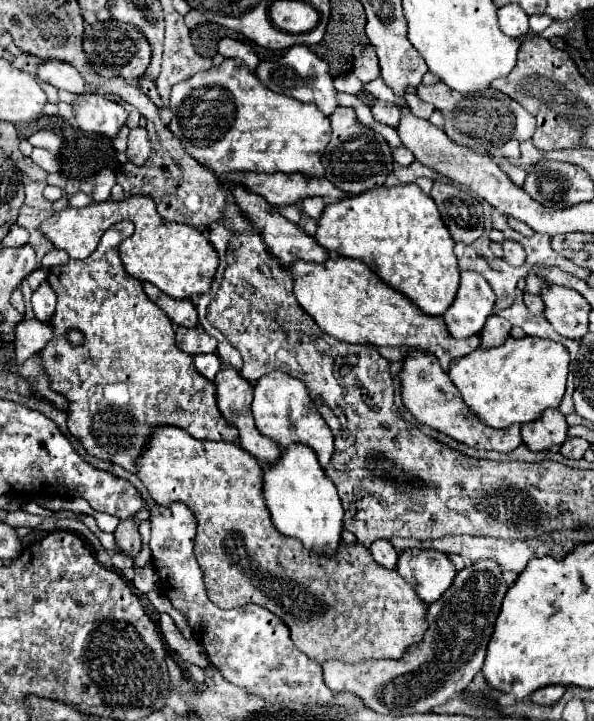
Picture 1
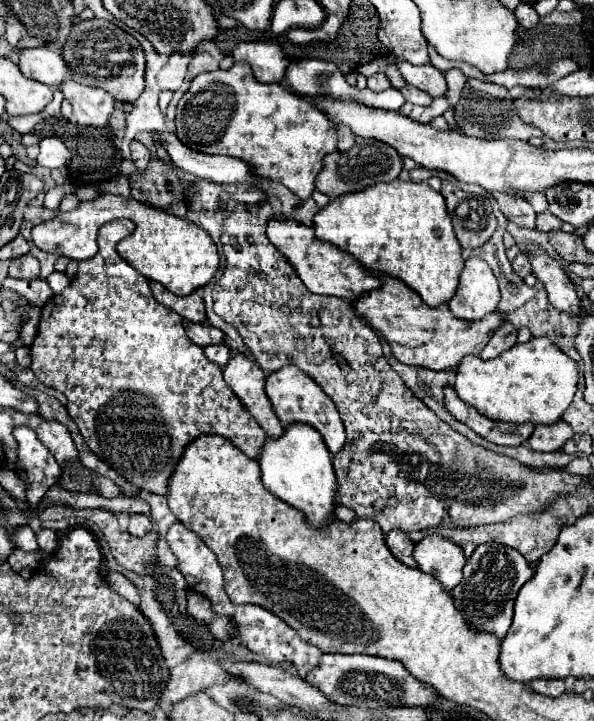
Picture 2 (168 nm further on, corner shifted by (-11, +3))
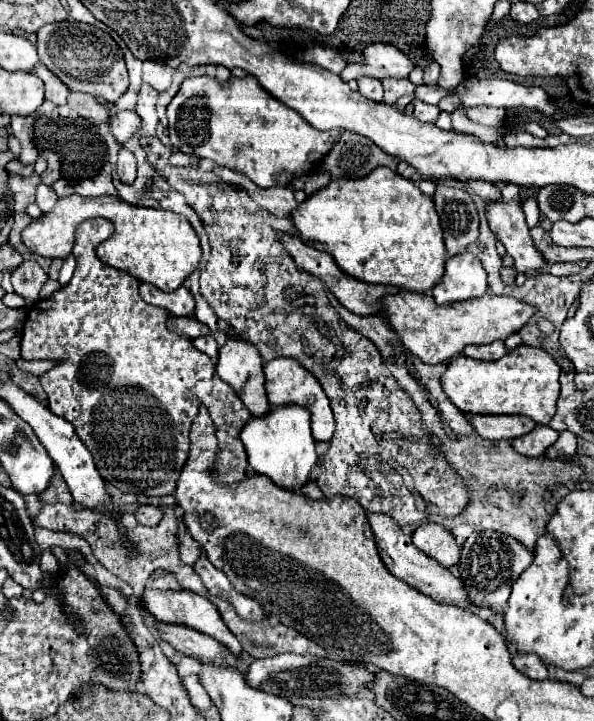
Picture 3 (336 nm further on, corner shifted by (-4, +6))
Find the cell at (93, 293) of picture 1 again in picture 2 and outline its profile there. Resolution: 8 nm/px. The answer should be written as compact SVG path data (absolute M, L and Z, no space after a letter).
M112 220L108 224L104 224L98 232L98 254L88 258L88 260L80 260L78 262L78 272L76 276L72 278L70 286L62 290L60 298L58 296L52 296L46 306L42 308L42 318L40 318L40 326L38 326L38 334L36 334L36 340L30 348L30 354L32 354L32 370L34 374L38 376L40 382L44 382L46 386L62 392L66 398L68 398L68 404L66 404L66 410L70 414L70 418L76 422L80 434L84 436L86 444L90 446L90 450L100 458L104 460L108 466L112 466L114 470L118 470L126 480L130 480L136 488L142 488L142 490L148 490L148 492L156 492L156 494L166 494L166 482L168 482L168 476L172 474L172 468L176 466L176 460L180 458L184 446L194 440L196 436L200 434L220 434L224 438L228 438L236 448L240 448L242 452L246 452L250 458L258 458L258 452L260 448L264 446L264 440L266 440L266 434L264 430L258 426L258 422L246 412L246 408L240 404L240 400L236 398L236 394L230 390L230 386L224 382L222 378L222 368L218 364L212 364L200 346L192 344L184 332L184 324L182 324L182 318L172 312L170 308L162 306L160 302L154 300L152 296L152 290L150 290L150 284L148 280L136 272L126 260L122 260L122 256L118 254L116 250L116 244L120 240L124 240L126 236L130 236L134 232L136 224L132 220Z

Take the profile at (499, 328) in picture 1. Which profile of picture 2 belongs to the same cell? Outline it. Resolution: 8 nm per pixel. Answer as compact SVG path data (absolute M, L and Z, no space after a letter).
M504 320L504 322L502 322L502 326L500 326L500 328L494 332L494 336L490 338L488 346L482 350L480 358L490 360L490 358L494 358L494 356L502 354L504 350L512 348L514 344L516 344L516 328L514 328L508 320Z

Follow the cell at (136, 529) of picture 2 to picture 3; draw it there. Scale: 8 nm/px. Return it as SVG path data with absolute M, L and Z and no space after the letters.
M141 505L141 507L137 507L135 517L137 517L137 521L141 525L157 525L161 521L161 517L163 517L163 511L161 511L161 507Z

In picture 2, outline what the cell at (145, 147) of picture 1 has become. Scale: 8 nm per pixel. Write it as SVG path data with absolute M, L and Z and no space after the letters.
M132 140L130 150L132 150L132 160L134 160L136 168L144 170L148 166L148 162L150 162L150 156L152 156L150 150L142 142L138 142L138 140Z

